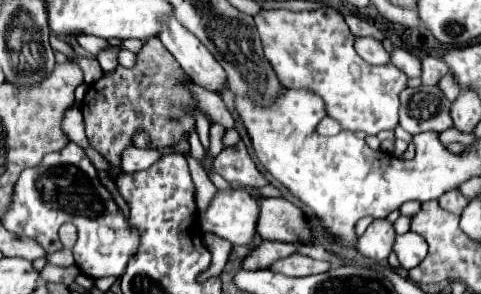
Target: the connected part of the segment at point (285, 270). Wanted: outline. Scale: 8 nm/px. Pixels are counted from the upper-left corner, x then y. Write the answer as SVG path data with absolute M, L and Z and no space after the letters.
M292 254L284 260L278 260L276 264L272 264L274 272L286 274L286 276L310 276L310 274L322 274L330 270L330 262L322 262L322 260L314 260L310 256L302 256L302 254Z

